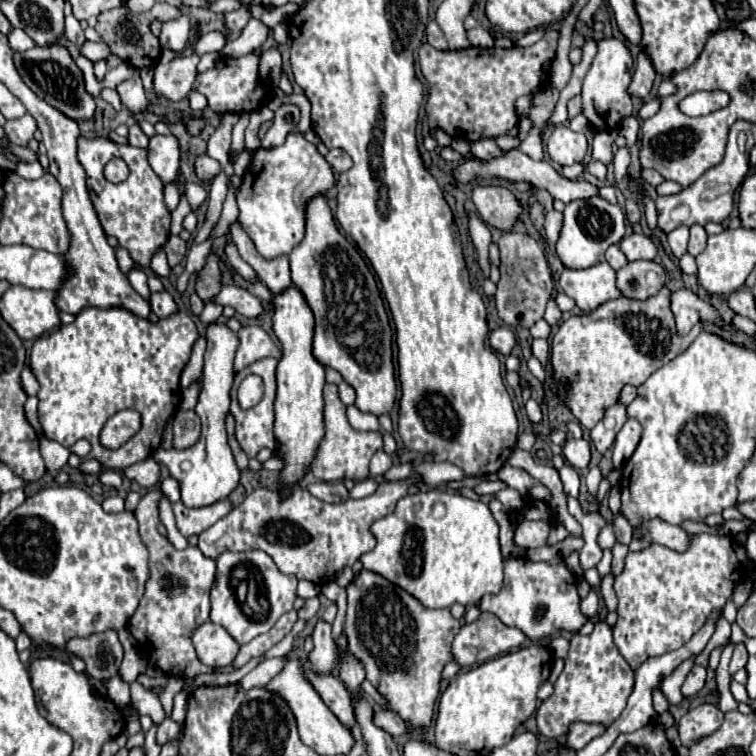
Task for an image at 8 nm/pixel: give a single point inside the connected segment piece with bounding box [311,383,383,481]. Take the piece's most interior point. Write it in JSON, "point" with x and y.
{"point":[344,453]}

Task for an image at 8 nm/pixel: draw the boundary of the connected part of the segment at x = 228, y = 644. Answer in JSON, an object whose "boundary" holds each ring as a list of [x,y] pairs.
{"boundary":[[[211,621],[203,623],[193,633],[193,645],[199,661],[213,669],[229,667],[239,651],[239,645],[231,641],[231,635],[221,625],[215,625]]]}

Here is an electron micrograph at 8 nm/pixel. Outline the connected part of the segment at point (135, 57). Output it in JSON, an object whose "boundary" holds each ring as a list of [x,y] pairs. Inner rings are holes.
{"boundary":[[[163,1],[155,3],[149,11],[143,11],[143,13],[133,13],[133,11],[129,11],[127,7],[119,7],[119,9],[111,9],[111,11],[101,13],[101,15],[97,17],[95,29],[97,29],[97,33],[101,35],[101,39],[107,41],[107,45],[111,45],[111,51],[113,51],[117,57],[121,57],[123,61],[131,63],[131,65],[137,67],[137,69],[143,69],[143,67],[151,69],[151,67],[155,67],[155,63],[157,63],[159,57],[161,57],[159,39],[157,39],[157,37],[151,33],[151,29],[149,29],[151,21],[155,21],[155,19],[159,19],[159,21],[169,21],[171,17],[179,17],[179,13],[181,13],[181,11],[179,11],[177,7],[173,7],[173,5],[169,5],[169,3],[163,3]]]}

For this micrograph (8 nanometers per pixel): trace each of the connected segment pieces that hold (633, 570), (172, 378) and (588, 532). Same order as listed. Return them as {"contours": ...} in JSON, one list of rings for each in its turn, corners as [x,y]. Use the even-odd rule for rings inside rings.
{"contours":[[[[695,535],[687,553],[675,553],[663,545],[649,545],[637,553],[629,553],[623,573],[615,579],[619,617],[613,627],[613,637],[631,669],[637,669],[649,657],[685,645],[703,627],[711,611],[731,599],[735,581],[747,565],[745,547],[729,535]]],[[[97,307],[83,309],[71,325],[61,325],[57,331],[39,337],[33,343],[29,367],[41,387],[37,399],[39,399],[39,423],[43,427],[45,437],[65,447],[71,447],[79,439],[87,439],[93,447],[89,457],[101,461],[105,469],[121,471],[137,461],[147,459],[153,451],[151,437],[145,435],[147,427],[155,423],[155,449],[159,449],[165,423],[173,415],[173,411],[177,411],[175,407],[179,405],[179,377],[191,357],[191,337],[193,337],[193,319],[185,313],[177,313],[175,317],[151,323],[147,319],[135,317],[131,311],[125,309],[97,309]],[[127,407],[135,407],[141,411],[141,415],[145,417],[143,431],[117,451],[103,449],[103,445],[99,443],[99,429],[111,415]]],[[[569,499],[569,511],[583,527],[583,541],[595,543],[599,531],[605,527],[605,519],[599,513],[587,513],[585,515],[581,509],[577,509],[577,505],[573,507],[573,499]]]]}

